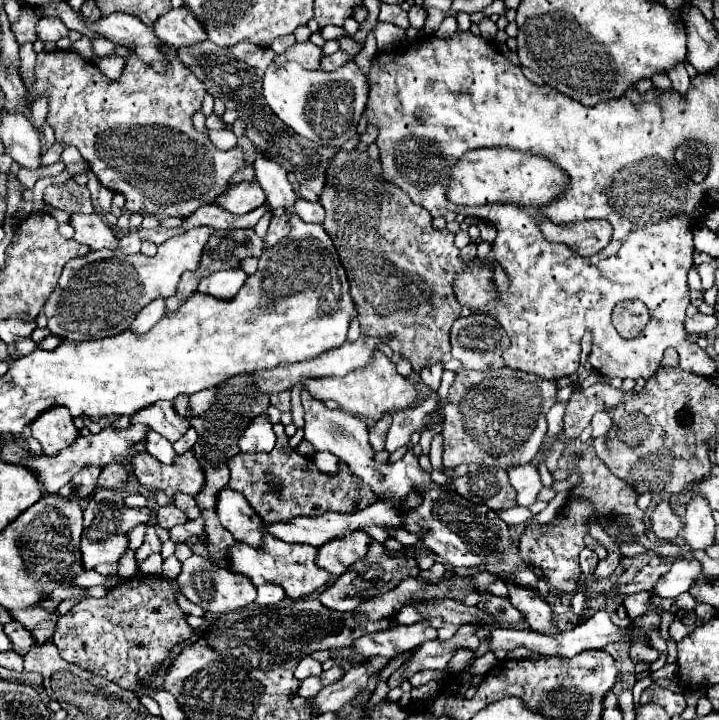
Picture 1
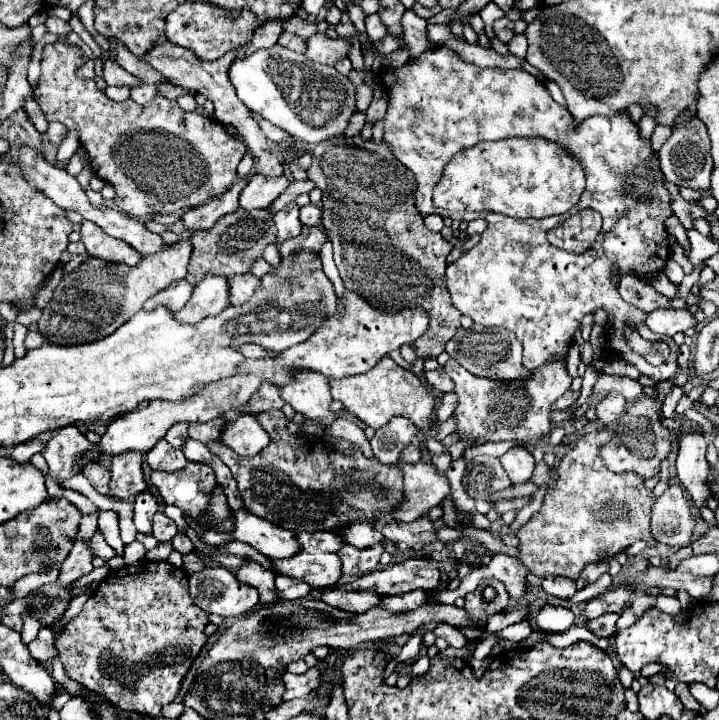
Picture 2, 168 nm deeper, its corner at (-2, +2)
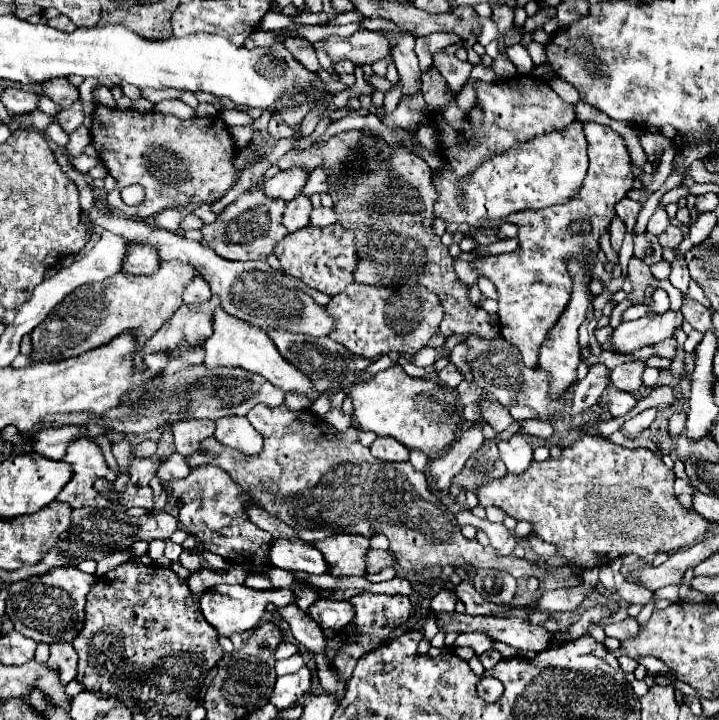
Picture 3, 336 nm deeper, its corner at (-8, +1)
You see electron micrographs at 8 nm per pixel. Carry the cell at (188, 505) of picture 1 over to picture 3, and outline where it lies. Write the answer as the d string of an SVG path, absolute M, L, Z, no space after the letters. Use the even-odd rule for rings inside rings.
M182 549L180 563L182 563L188 571L196 571L196 569L200 569L200 557L198 557L196 553L192 553L190 549Z

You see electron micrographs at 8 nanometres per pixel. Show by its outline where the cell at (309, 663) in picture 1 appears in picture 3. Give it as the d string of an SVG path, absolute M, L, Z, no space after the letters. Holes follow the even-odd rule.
M300 653L288 657L288 659L282 659L282 661L276 661L276 673L278 675L286 675L286 673L294 673L298 669L302 669L306 663L304 663L304 657Z

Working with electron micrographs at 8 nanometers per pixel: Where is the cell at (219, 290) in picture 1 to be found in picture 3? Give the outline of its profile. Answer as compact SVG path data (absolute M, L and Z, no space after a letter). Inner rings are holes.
M212 297L204 305L182 305L142 347L140 357L136 357L136 369L142 369L142 355L156 353L164 349L174 349L180 339L188 343L198 343L212 335L212 311L220 305L220 297Z

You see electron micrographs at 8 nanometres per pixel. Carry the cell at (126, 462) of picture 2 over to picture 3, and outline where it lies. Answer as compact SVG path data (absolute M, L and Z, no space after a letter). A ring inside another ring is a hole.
M146 439L146 441L142 441L142 443L138 443L136 447L134 447L134 457L152 457L156 453L156 443L154 441L150 441L150 439Z

